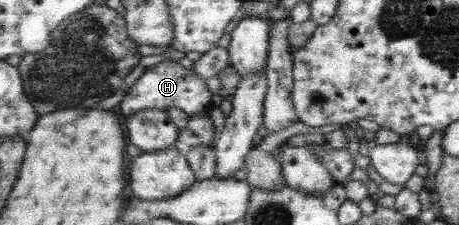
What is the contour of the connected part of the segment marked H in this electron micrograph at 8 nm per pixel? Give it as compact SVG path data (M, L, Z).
M165 60L145 68L144 73L134 82L119 103L119 110L126 117L135 116L143 110L163 110L179 108L189 117L207 114L213 109L213 92L207 88L205 79L194 69L187 70L177 61Z

